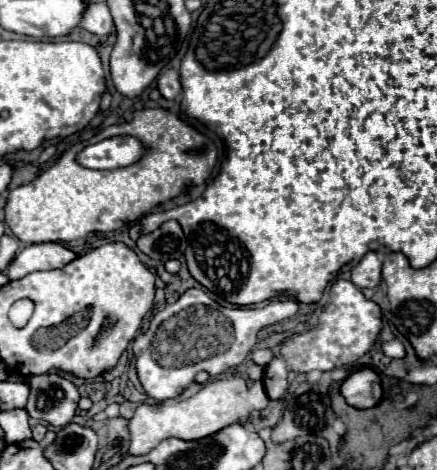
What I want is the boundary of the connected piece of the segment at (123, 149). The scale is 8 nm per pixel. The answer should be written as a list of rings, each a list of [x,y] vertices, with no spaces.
[[[124,136],[124,138],[108,138],[98,144],[86,146],[82,152],[78,152],[76,162],[80,162],[84,168],[112,170],[134,164],[136,160],[142,158],[142,154],[144,146],[132,136]]]

